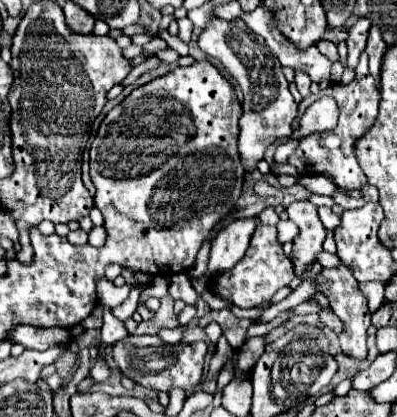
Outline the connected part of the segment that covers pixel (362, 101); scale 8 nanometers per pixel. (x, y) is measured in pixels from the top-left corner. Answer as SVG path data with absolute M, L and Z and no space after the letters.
M360 54L360 64L356 68L356 78L348 86L330 84L326 94L330 94L340 106L340 120L338 126L330 132L322 132L316 136L308 136L300 140L296 152L288 158L288 164L296 166L302 174L324 174L330 172L340 188L346 190L360 190L366 184L366 174L362 172L358 158L356 158L356 140L368 132L372 122L378 114L380 92L372 74L368 72L368 54Z

